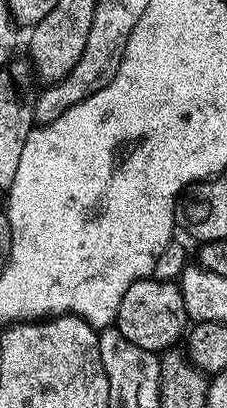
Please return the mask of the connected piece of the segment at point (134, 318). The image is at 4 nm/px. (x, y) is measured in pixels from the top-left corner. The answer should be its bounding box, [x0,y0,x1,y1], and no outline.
[116,278,188,354]

